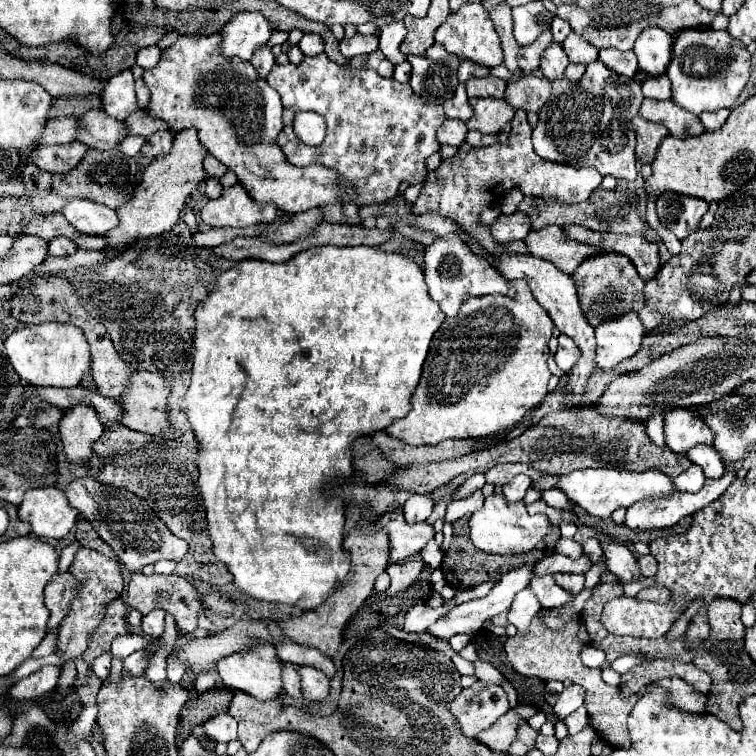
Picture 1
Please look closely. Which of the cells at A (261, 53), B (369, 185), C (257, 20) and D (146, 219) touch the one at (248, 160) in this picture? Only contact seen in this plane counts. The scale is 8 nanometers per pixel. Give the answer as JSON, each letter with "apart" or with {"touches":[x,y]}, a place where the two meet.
{"A":{"touches":[256,71]},"B":{"touches":[284,153]},"C":{"touches":[227,57]},"D":{"touches":[197,134]}}

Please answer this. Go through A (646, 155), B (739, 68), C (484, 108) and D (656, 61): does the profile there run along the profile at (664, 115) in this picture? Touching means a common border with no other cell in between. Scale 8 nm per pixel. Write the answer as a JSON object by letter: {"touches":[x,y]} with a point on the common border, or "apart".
{"A":{"touches":[655,122]},"B":{"touches":[684,107]},"C":"apart","D":"apart"}

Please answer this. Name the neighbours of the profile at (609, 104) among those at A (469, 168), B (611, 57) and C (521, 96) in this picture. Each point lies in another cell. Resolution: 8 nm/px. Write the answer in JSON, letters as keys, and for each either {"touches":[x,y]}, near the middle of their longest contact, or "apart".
{"A":{"touches":[560,162]},"B":{"touches":[612,69]},"C":{"touches":[548,98]}}

